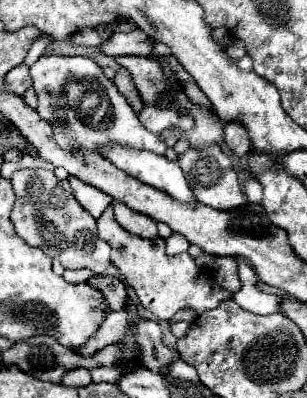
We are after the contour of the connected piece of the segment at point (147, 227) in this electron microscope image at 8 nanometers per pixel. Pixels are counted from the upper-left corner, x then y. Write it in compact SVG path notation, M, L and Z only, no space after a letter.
M117 201L113 203L113 211L115 211L117 223L123 229L131 231L133 235L141 235L141 237L149 237L149 239L157 237L157 223L151 217L147 217L143 213L137 213L137 211L133 211L127 205L117 203Z

